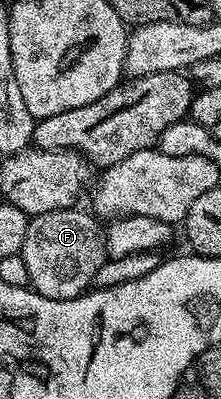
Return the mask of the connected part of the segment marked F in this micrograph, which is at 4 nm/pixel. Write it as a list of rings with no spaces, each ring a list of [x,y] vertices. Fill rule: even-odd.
[[[88,210],[52,211],[42,215],[32,216],[27,225],[27,237],[23,237],[23,265],[27,265],[29,287],[48,299],[74,299],[77,295],[84,295],[90,290],[95,273],[99,273],[99,265],[103,265],[107,258],[105,253],[105,227],[98,216]]]

